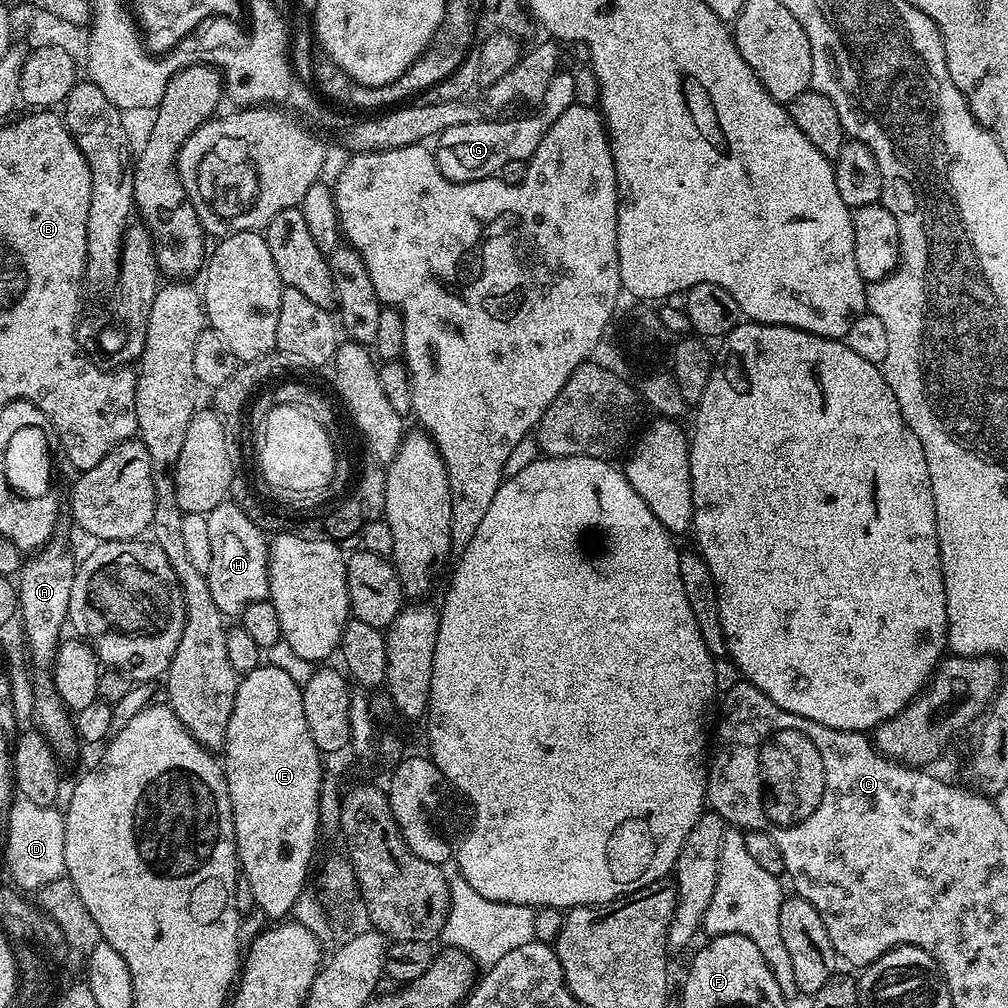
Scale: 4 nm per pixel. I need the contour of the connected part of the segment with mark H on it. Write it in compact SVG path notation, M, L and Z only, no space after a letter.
M225 502L214 506L214 510L207 512L208 525L210 526L210 570L206 573L207 580L210 588L210 595L214 598L214 604L220 612L223 613L225 617L230 618L230 616L235 617L237 614L244 611L246 606L250 606L254 602L259 600L269 599L268 594L268 546L270 543L269 537L266 535L263 528L260 528L258 525L250 519L247 511L241 508L239 504L235 502Z

